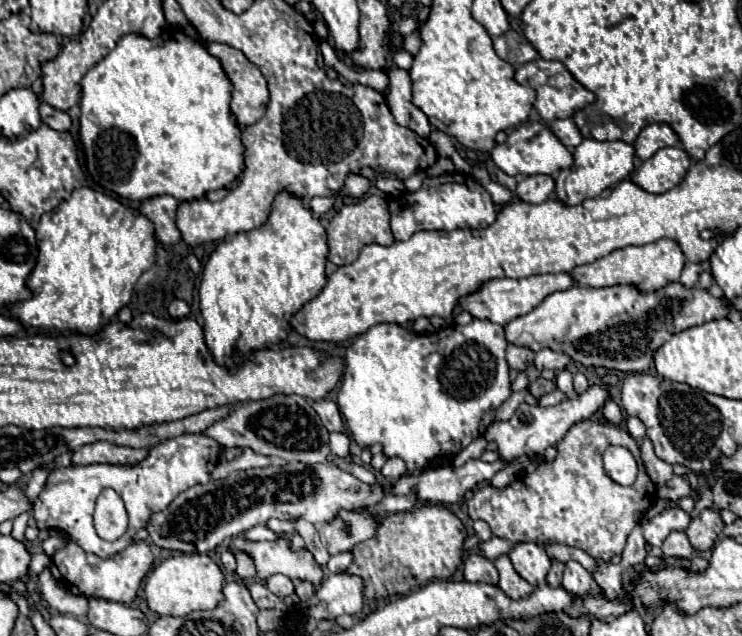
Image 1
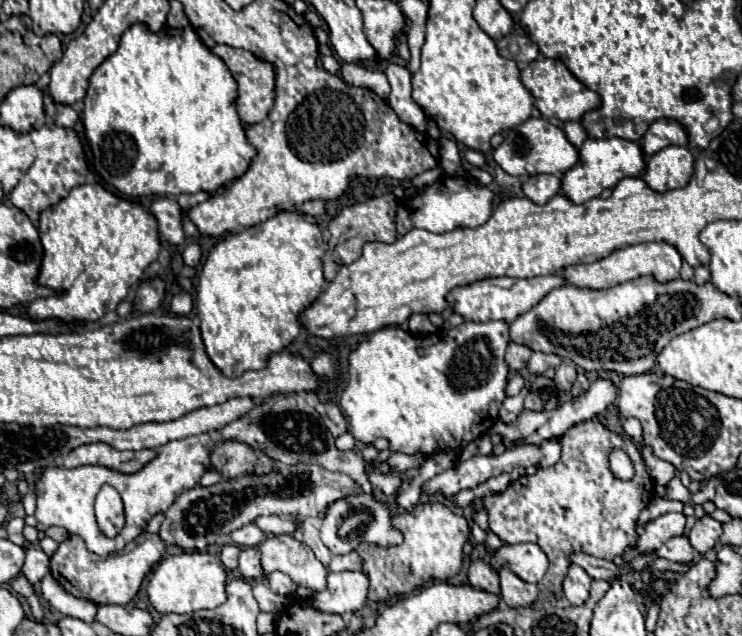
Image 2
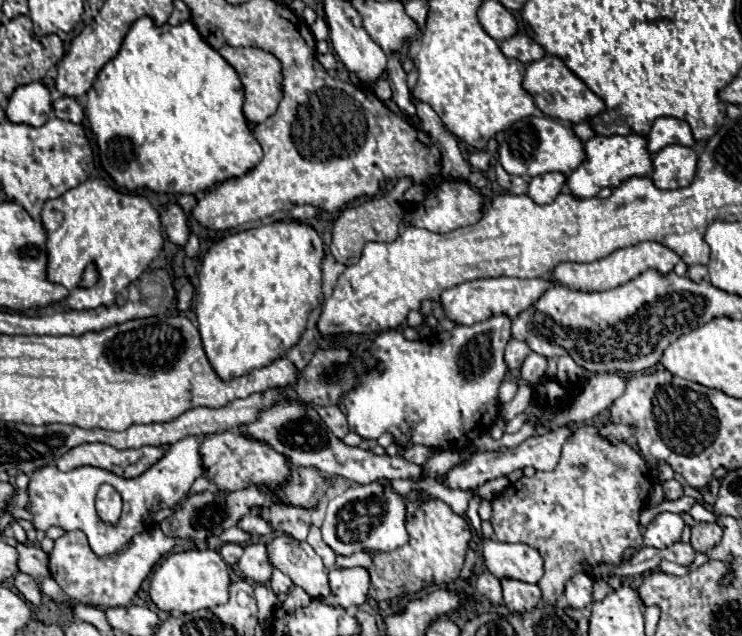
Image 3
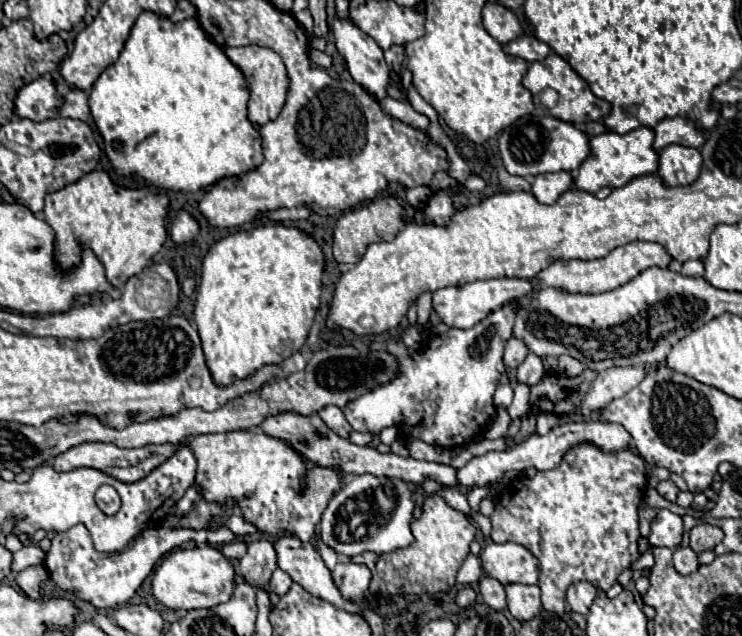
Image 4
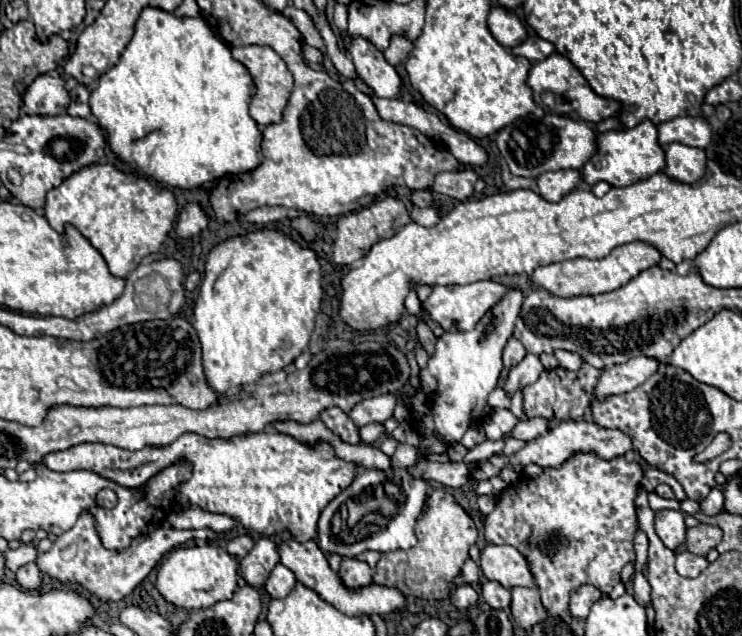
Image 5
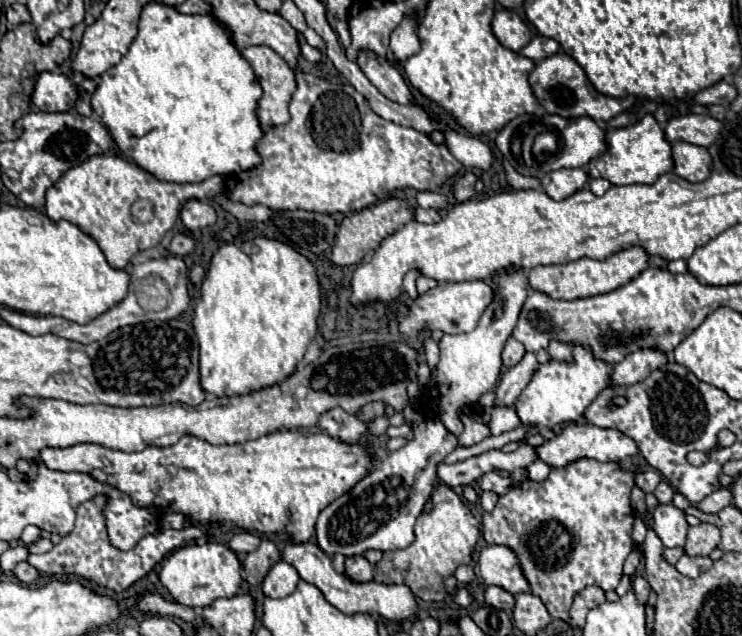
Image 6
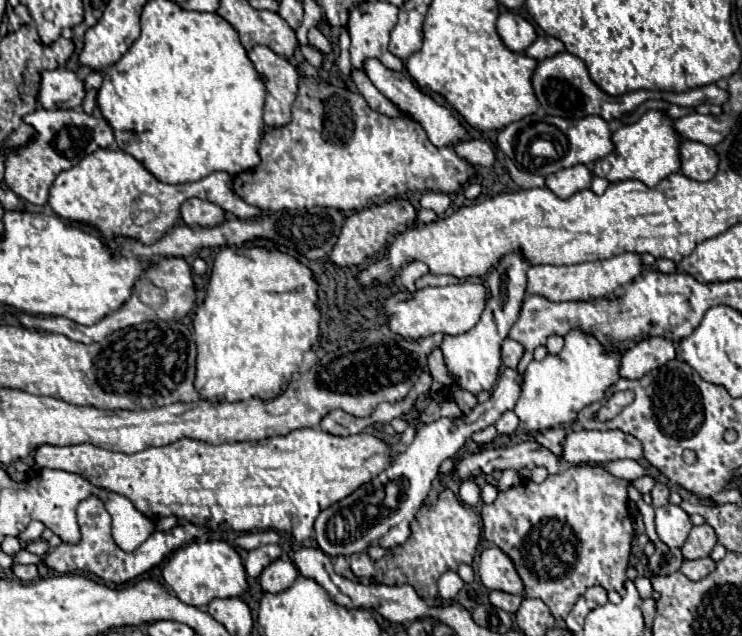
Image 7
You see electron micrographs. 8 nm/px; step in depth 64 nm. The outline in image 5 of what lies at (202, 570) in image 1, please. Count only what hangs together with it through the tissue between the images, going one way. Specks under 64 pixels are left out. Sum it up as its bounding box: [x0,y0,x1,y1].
[156,544,238,608]

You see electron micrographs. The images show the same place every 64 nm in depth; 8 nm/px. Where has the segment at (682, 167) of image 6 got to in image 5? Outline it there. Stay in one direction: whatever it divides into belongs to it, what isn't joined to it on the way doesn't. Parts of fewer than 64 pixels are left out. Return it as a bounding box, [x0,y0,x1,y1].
[666,144,706,182]

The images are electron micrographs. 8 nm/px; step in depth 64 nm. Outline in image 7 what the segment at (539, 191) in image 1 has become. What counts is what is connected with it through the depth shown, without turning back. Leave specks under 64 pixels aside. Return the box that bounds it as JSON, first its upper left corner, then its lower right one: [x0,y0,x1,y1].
[546,164,592,198]

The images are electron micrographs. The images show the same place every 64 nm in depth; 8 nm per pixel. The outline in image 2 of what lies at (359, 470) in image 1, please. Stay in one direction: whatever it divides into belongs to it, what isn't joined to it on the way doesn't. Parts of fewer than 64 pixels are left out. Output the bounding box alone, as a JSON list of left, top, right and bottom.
[368,472,402,496]

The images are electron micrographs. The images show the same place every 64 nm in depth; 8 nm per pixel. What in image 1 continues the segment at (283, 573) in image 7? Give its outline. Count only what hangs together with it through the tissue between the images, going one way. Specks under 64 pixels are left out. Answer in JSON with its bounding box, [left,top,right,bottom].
[266,574,294,596]

